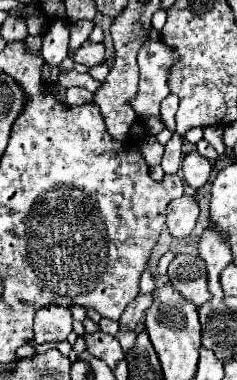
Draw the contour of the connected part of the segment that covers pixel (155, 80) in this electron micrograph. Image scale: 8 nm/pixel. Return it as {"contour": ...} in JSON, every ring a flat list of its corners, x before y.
{"contour":[[147,39,139,49,139,93,131,101,139,117,159,115,161,101,169,95,167,89,167,69,177,61,177,53,167,49,163,41]]}

